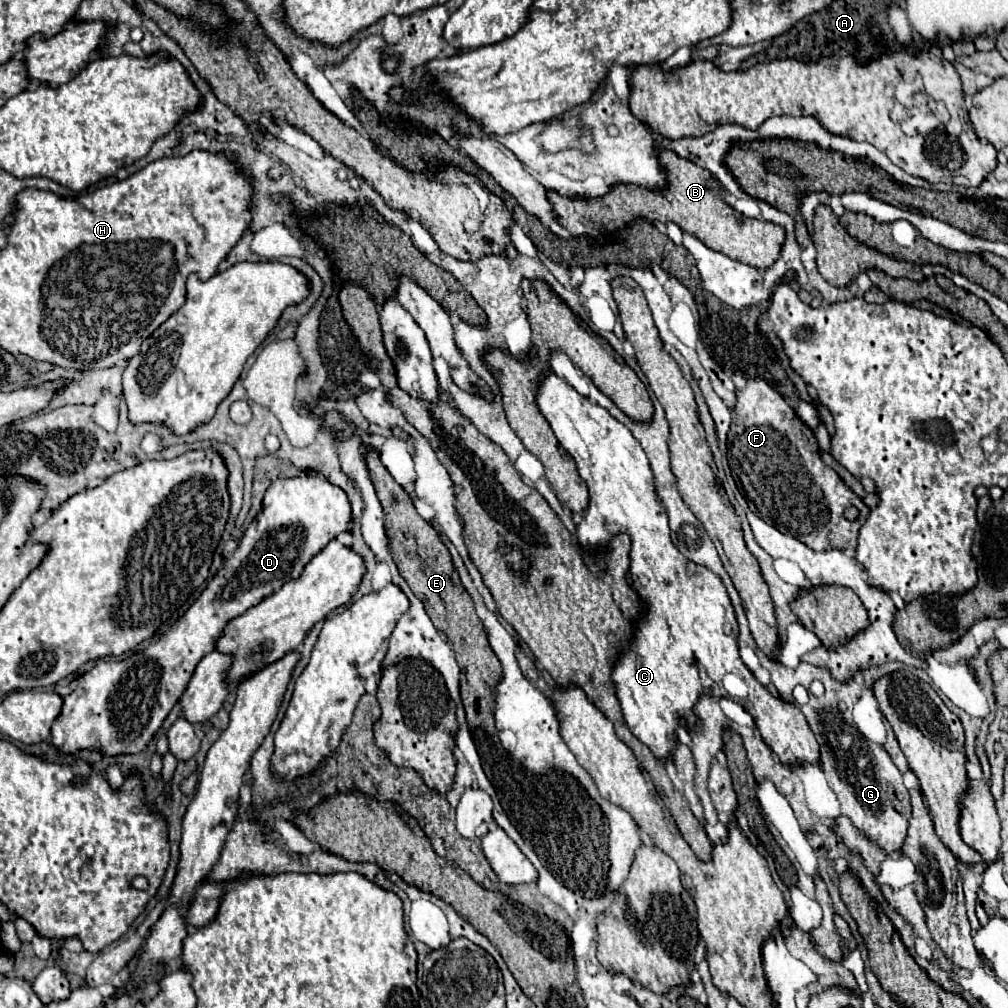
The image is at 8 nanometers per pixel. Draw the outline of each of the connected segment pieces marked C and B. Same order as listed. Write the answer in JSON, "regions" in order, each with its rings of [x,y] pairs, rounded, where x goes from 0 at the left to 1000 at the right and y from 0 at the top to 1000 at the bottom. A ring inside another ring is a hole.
{"regions":[[[[551,369],[541,371],[541,375],[535,377],[531,399],[537,407],[537,411],[547,421],[555,440],[568,452],[572,458],[574,472],[580,476],[584,484],[584,500],[580,504],[580,512],[572,522],[572,536],[576,542],[600,542],[608,530],[620,528],[626,532],[626,583],[634,589],[638,597],[636,613],[628,617],[628,627],[624,635],[624,643],[620,647],[614,647],[612,659],[606,667],[606,677],[610,683],[610,690],[616,698],[616,706],[620,710],[620,716],[624,724],[644,740],[644,744],[656,752],[666,752],[668,744],[668,732],[670,732],[670,718],[672,714],[686,720],[689,718],[689,710],[684,706],[691,692],[695,688],[705,688],[709,692],[719,692],[721,687],[717,685],[717,671],[721,667],[733,669],[743,688],[735,696],[737,702],[749,712],[749,718],[757,730],[757,734],[765,740],[765,744],[773,750],[777,758],[791,758],[791,756],[811,756],[813,754],[813,738],[797,710],[797,706],[785,698],[779,692],[767,690],[735,657],[735,651],[731,647],[731,615],[725,601],[725,595],[721,591],[721,585],[717,577],[697,562],[691,562],[689,558],[684,558],[666,538],[664,532],[664,520],[662,510],[658,502],[652,498],[650,490],[650,476],[648,468],[644,464],[642,452],[636,444],[636,440],[628,435],[626,427],[612,419],[602,407],[598,407],[592,401],[586,401],[580,393],[570,389],[559,375],[555,375]]],[[[650,145],[654,155],[654,167],[660,171],[662,185],[654,188],[644,188],[630,183],[610,183],[606,188],[592,196],[563,196],[551,188],[543,188],[543,198],[549,206],[553,222],[563,226],[568,234],[594,234],[606,232],[626,220],[628,216],[654,218],[654,220],[670,220],[676,228],[691,234],[699,244],[711,248],[727,258],[749,264],[753,268],[763,266],[775,248],[775,240],[779,238],[779,228],[771,222],[753,216],[741,216],[735,210],[729,210],[723,202],[711,196],[713,183],[707,175],[689,165],[686,159],[672,155],[668,149],[658,149]]]]}

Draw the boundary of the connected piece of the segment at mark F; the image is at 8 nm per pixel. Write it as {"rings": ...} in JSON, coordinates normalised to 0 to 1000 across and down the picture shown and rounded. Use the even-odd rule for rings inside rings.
{"rings":[[[757,375],[741,377],[739,385],[731,385],[729,393],[731,393],[731,401],[727,405],[727,421],[721,431],[721,444],[725,452],[733,456],[737,468],[743,472],[747,484],[757,496],[757,502],[753,502],[753,512],[761,520],[769,522],[779,530],[789,532],[807,546],[822,546],[822,544],[848,546],[852,524],[860,516],[862,504],[838,482],[838,478],[830,472],[828,466],[816,460],[811,435],[807,433],[805,425],[799,423],[799,419],[795,417],[789,419],[787,405]],[[842,502],[848,502],[852,506],[852,514],[846,518],[836,514],[836,506]]]}

